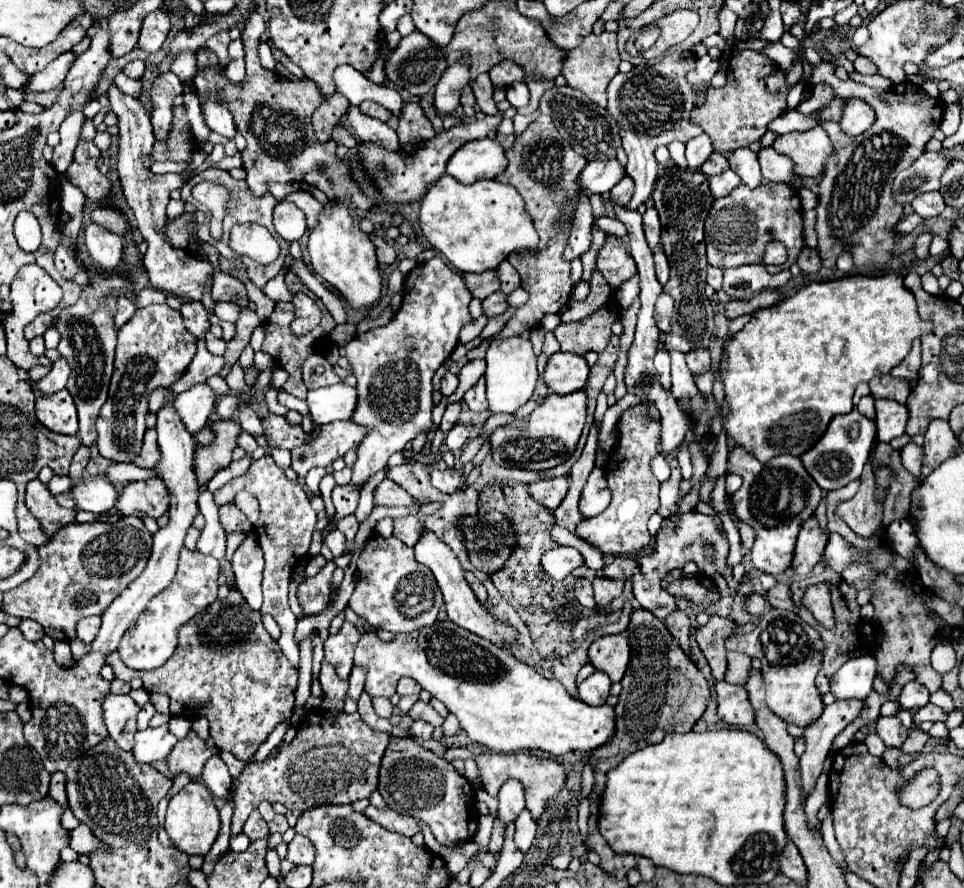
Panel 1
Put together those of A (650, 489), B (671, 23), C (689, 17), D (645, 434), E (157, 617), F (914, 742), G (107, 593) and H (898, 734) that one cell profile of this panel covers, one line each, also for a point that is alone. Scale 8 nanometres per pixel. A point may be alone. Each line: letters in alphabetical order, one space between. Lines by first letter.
A D
B C
E
F
G
H

